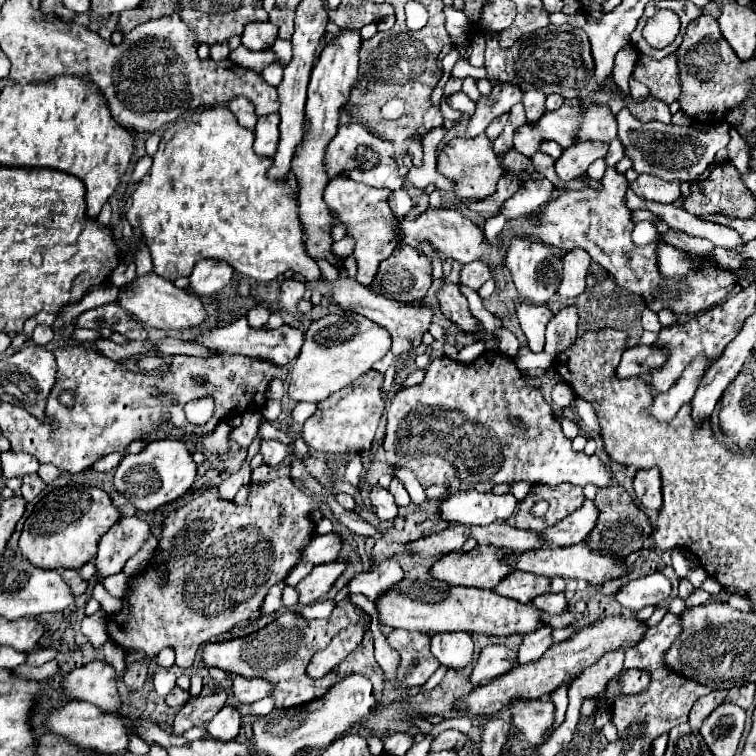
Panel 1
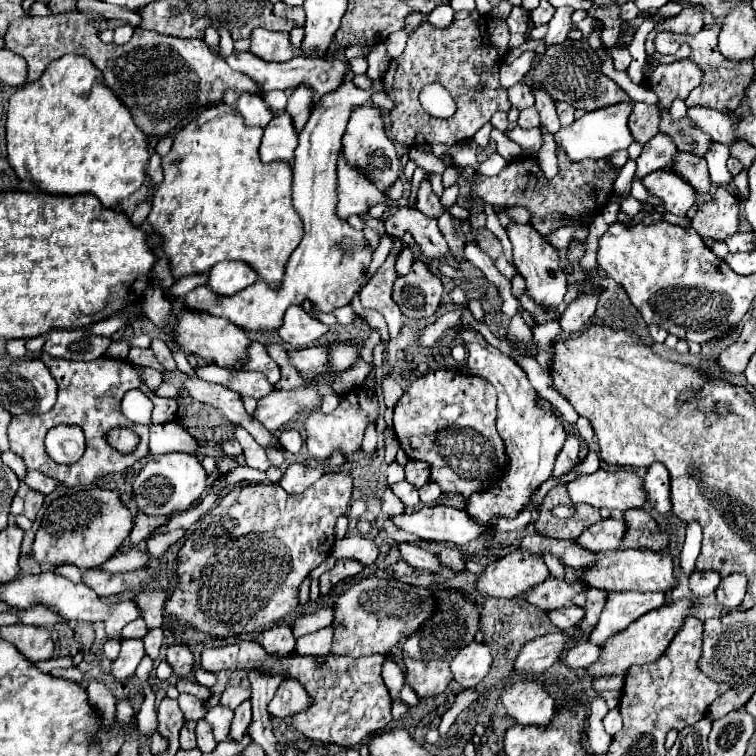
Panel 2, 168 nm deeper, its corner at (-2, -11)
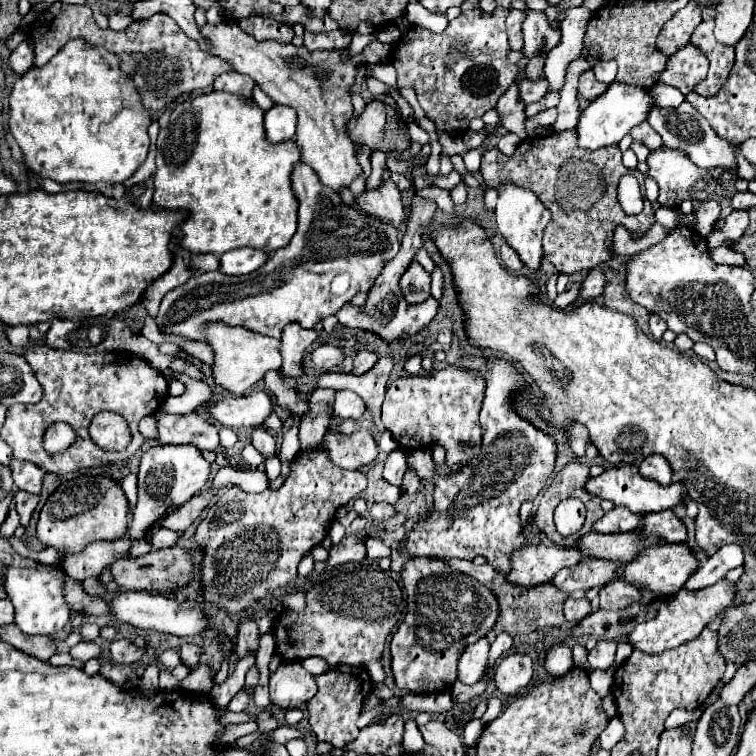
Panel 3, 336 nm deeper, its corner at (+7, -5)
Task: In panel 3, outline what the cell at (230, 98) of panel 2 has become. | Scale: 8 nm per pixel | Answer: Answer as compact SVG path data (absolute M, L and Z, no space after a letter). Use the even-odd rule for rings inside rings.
M224 72L214 82L216 92L230 92L230 94L244 96L244 98L252 98L252 88L254 88L252 78L240 72Z

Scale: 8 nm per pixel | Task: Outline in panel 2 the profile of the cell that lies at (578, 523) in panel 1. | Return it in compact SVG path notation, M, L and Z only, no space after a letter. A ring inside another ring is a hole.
M607 518L601 520L597 524L593 524L591 528L587 528L579 538L577 544L591 550L591 552L607 552L607 550L617 550L623 536L627 532L627 524L625 520L615 520L615 518Z

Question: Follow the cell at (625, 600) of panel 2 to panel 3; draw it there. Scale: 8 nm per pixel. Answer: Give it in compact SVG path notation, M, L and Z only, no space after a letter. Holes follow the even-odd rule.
M612 580L608 582L596 600L596 608L598 610L624 610L634 606L640 600L640 590L636 590L634 586L628 586L628 582L620 582L620 580Z

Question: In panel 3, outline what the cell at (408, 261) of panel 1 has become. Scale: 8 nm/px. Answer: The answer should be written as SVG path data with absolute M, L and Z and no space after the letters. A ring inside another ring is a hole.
M412 262L400 278L400 290L408 304L420 304L430 298L430 274L418 264Z

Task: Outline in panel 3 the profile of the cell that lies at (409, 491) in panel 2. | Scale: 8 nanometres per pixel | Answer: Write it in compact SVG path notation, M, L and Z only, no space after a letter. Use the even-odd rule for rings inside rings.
M392 450L386 460L384 460L384 480L394 484L394 486L400 486L402 484L402 476L406 472L406 456L402 450Z

